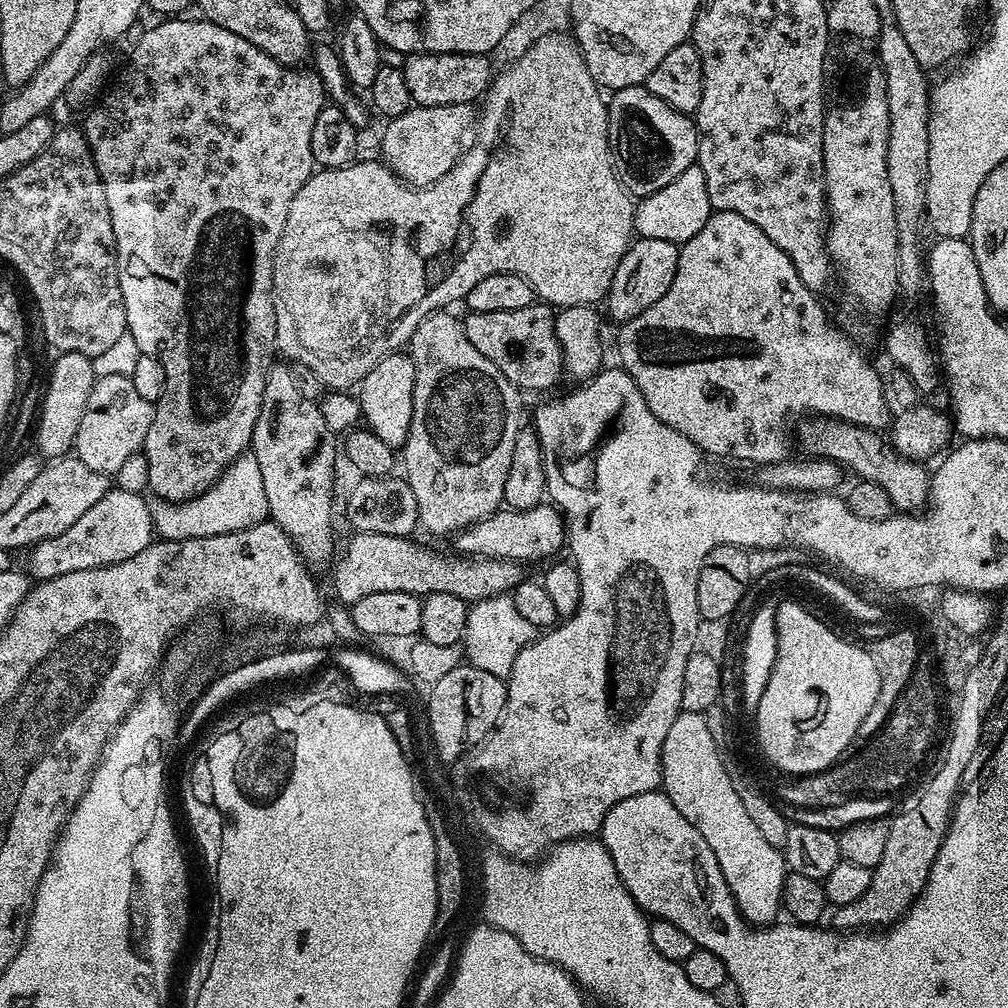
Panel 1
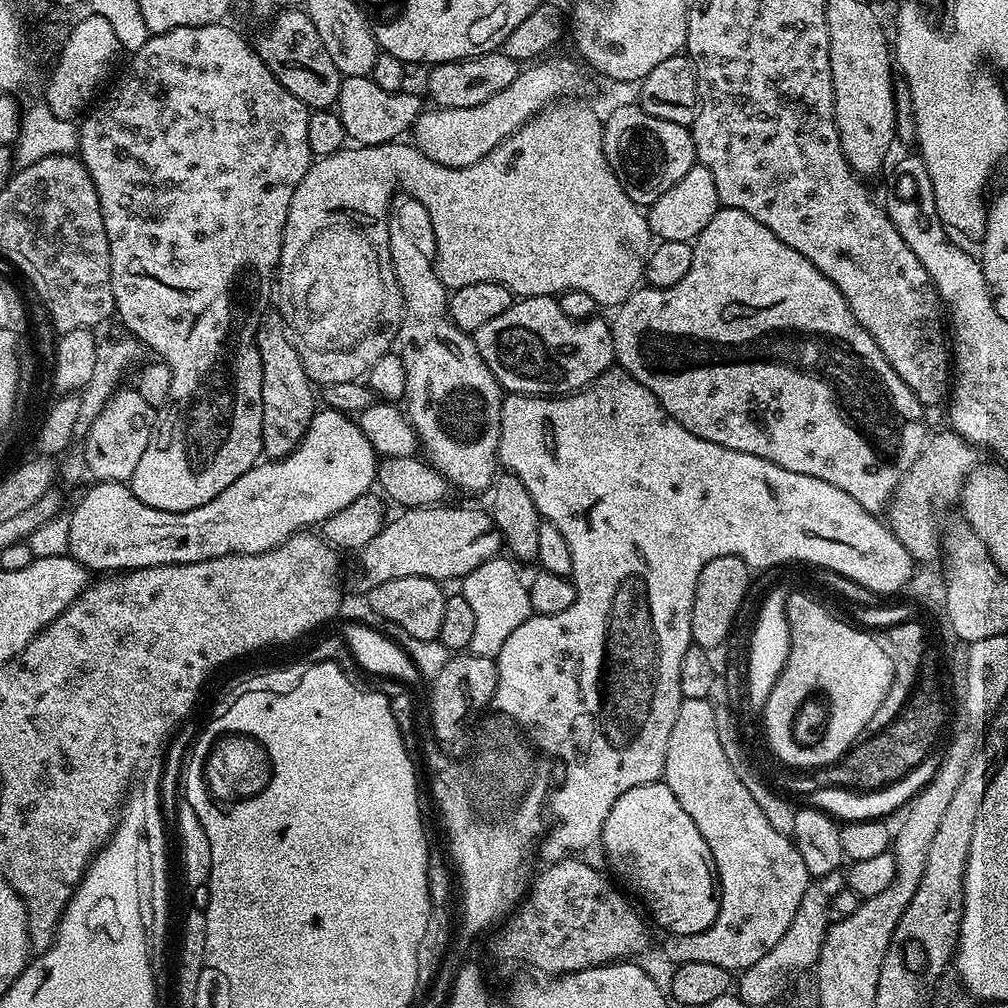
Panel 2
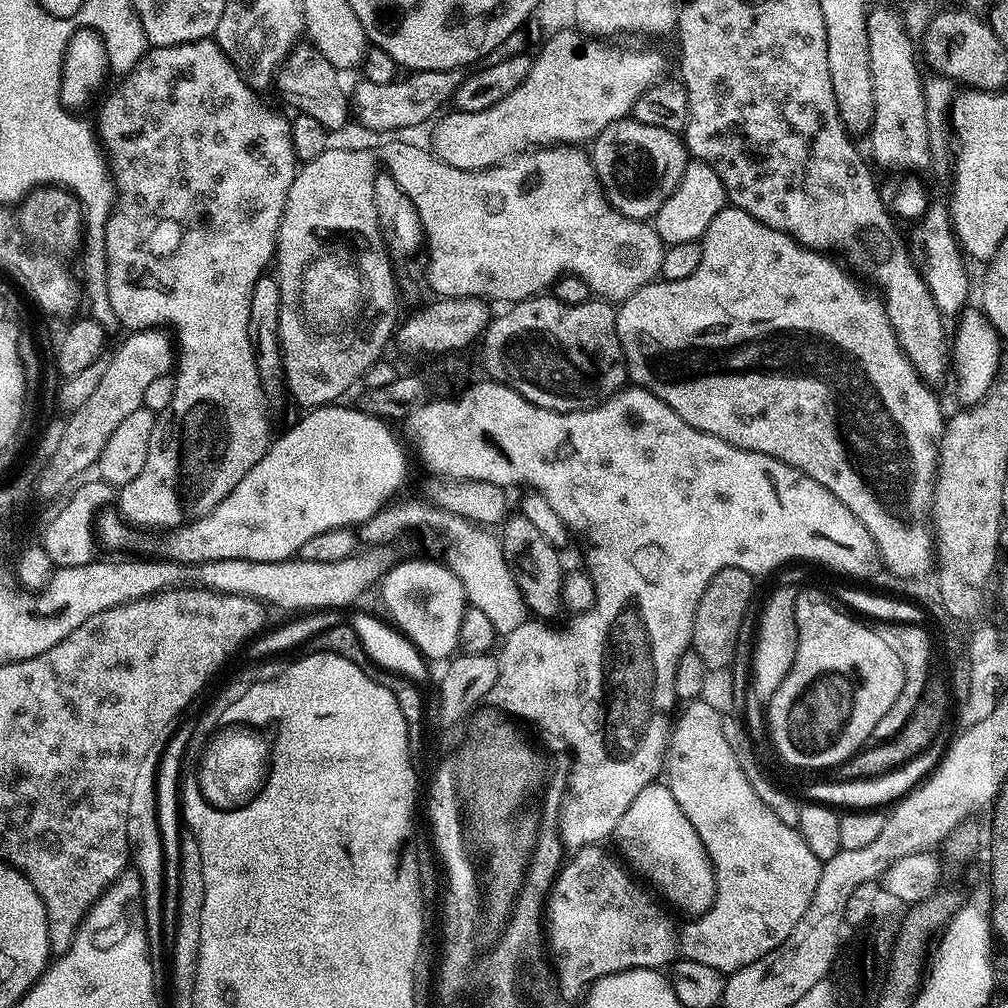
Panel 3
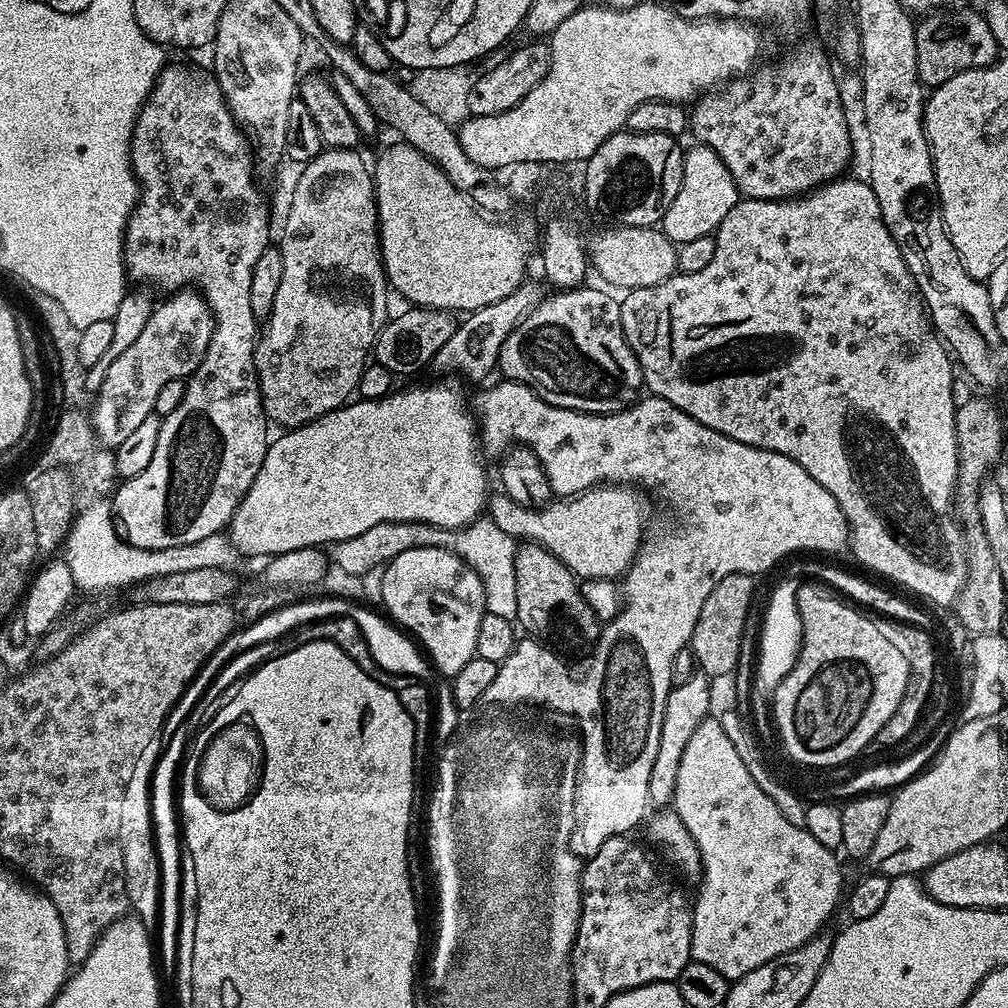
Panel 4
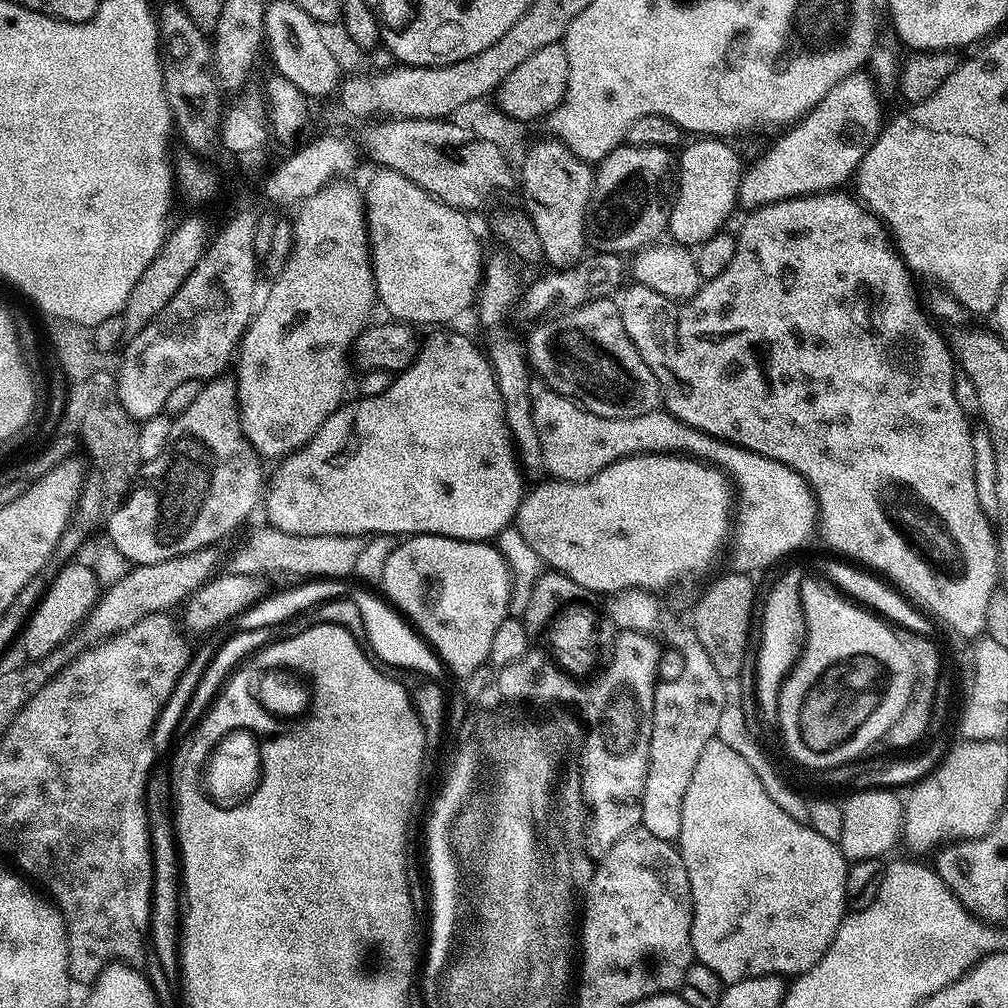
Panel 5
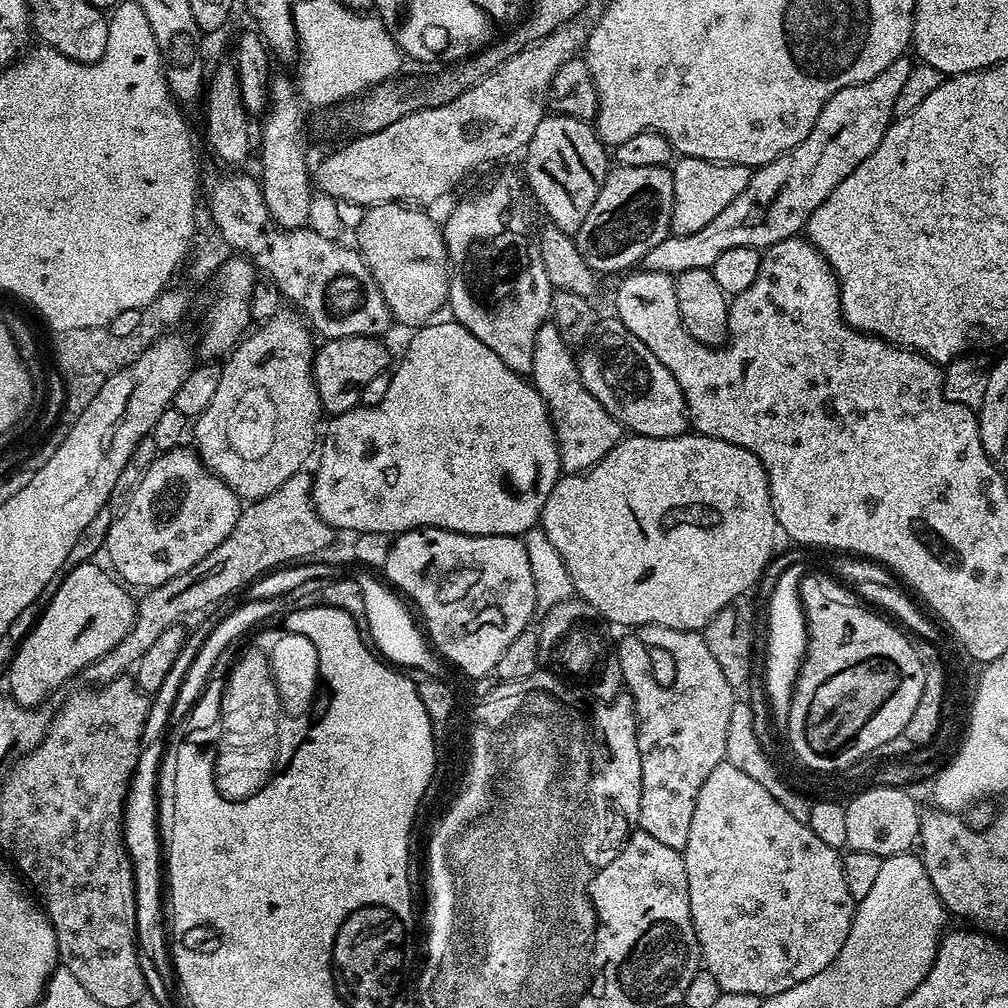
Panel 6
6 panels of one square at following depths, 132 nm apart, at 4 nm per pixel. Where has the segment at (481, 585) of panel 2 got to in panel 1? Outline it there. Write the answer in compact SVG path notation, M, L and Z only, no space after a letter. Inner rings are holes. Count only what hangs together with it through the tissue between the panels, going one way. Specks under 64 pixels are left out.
M511 595L491 596L477 600L469 607L462 639L463 655L467 663L490 674L506 678L512 673L514 658L538 635L538 629L518 614Z

